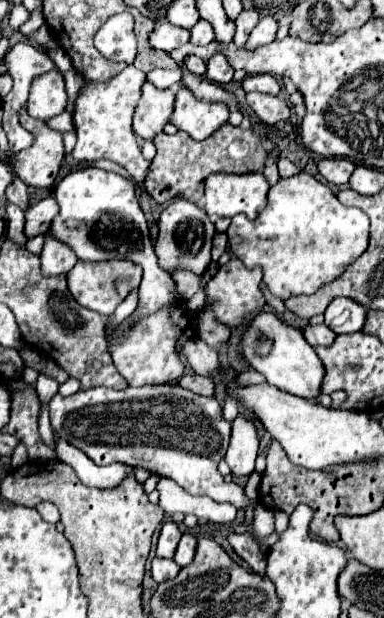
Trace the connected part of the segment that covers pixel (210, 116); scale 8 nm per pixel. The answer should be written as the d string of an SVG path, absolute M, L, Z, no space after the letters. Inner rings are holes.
M182 86L176 94L176 106L170 122L178 130L188 132L194 140L206 140L228 122L228 106L220 102L200 102Z

